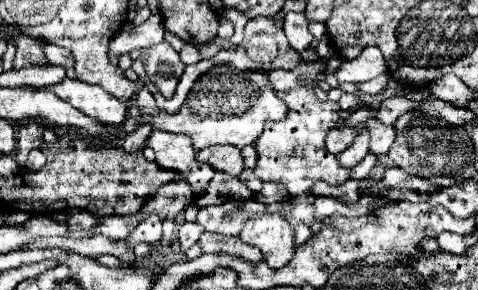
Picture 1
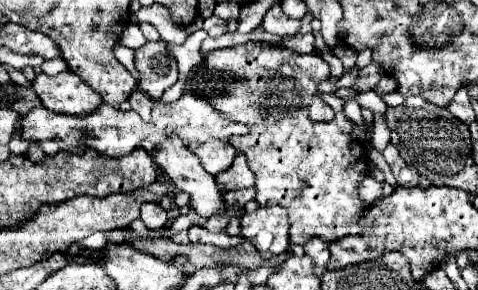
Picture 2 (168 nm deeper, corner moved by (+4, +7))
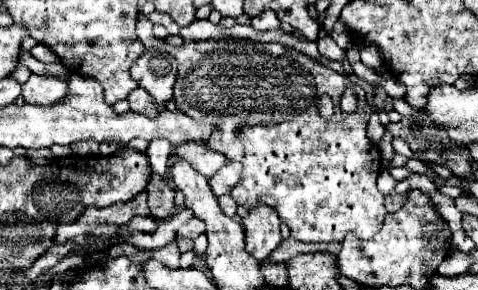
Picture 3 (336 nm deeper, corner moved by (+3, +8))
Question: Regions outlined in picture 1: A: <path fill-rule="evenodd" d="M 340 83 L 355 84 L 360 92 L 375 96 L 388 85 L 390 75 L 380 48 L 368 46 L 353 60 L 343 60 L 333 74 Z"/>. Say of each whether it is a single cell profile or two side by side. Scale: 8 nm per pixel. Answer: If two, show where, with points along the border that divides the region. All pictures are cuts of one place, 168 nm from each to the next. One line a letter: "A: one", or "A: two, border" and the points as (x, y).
A: two, border (388, 75), (377, 75), (367, 81), (355, 84)

